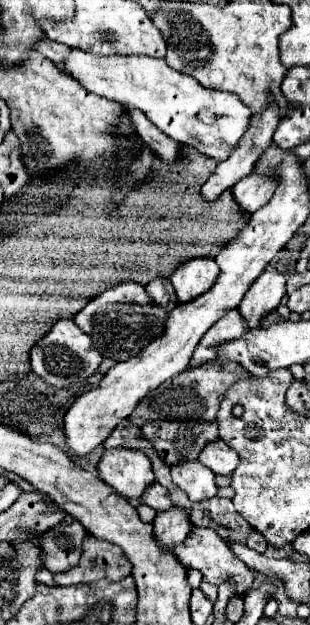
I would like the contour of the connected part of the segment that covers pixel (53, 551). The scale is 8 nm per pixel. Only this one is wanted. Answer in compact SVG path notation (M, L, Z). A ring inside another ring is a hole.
M73 520L71 524L61 522L55 528L47 530L45 536L37 540L41 548L43 566L53 574L77 566L77 560L81 556L81 542L85 534L87 530L77 520Z

